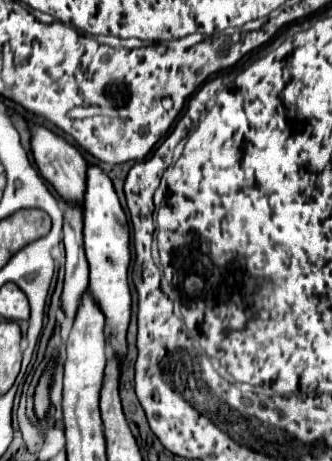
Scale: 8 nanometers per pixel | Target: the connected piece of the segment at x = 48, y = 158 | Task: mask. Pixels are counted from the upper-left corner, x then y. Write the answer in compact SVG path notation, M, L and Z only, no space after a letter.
M43 126L33 132L31 148L33 148L33 156L35 156L35 162L37 162L37 168L39 168L41 176L59 192L59 196L65 202L83 208L85 188L87 188L87 180L85 180L87 162L83 160L79 150L75 146L71 146L69 142L65 142L61 136L55 136L51 130L43 128Z

